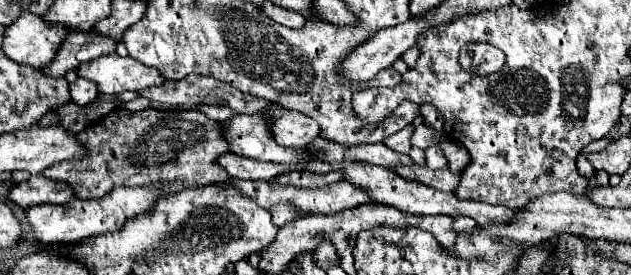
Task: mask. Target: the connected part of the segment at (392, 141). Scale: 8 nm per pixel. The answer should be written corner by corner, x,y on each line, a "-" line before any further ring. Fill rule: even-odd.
408,125
406,129
400,129
398,133
390,135
384,139
384,145
398,151
398,153
408,153
410,151
410,135
414,131
414,125

